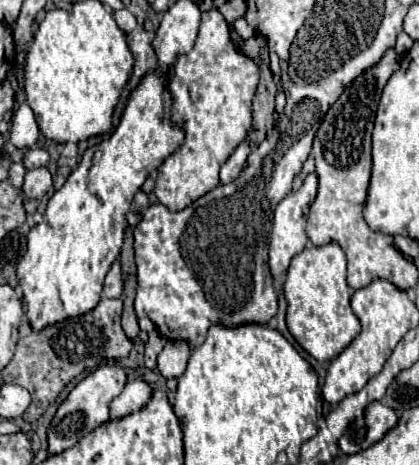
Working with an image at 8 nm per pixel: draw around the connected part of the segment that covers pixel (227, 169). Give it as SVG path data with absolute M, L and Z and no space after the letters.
M245 140L245 142L229 156L229 160L221 166L221 174L219 174L219 182L221 182L221 184L229 184L233 178L237 178L237 174L241 172L243 164L245 164L245 160L247 160L247 156L249 156L249 152L251 152L251 146L249 146L249 142Z

